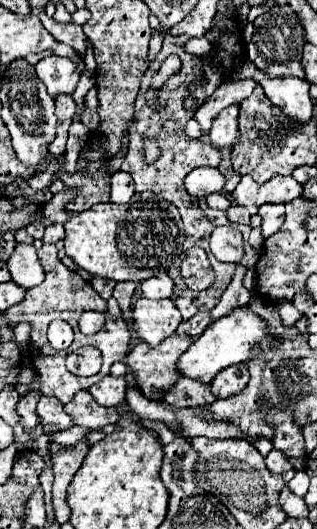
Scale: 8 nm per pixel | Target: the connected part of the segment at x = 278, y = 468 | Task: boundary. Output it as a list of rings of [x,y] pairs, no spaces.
[[[275,448],[267,454],[265,462],[267,462],[267,468],[269,468],[271,472],[277,472],[277,474],[285,474],[287,470],[293,470],[291,458],[287,458],[281,450],[275,450]]]

